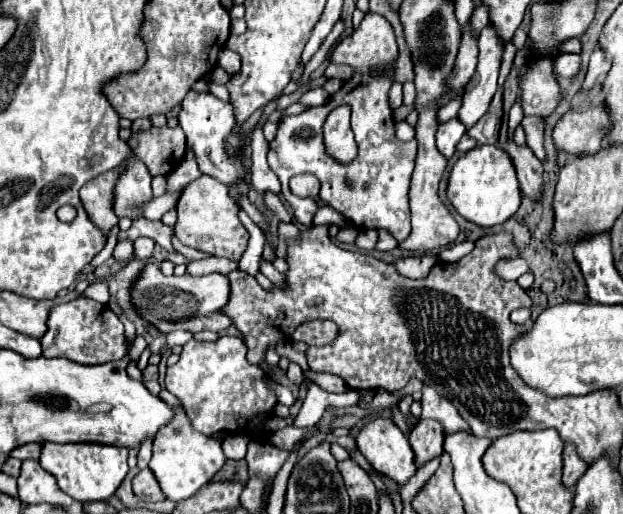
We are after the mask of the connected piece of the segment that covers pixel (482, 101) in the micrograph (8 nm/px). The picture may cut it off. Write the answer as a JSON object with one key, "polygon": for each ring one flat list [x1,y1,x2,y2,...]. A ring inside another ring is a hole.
{"polygon":[[484,28,478,40,478,66,474,76,464,88,462,96,462,106,458,110,458,120,466,126,472,128,488,110,490,100,498,88,498,68,500,68,500,58,504,52,504,44,492,36,492,28]]}

